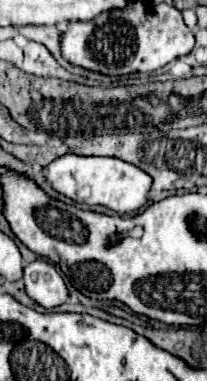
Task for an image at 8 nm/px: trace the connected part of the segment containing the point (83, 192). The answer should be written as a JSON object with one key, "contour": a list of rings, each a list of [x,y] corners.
{"contour":[[[64,154],[44,166],[44,176],[52,184],[52,188],[66,198],[80,202],[80,204],[100,204],[118,214],[134,212],[144,206],[152,178],[136,168],[130,162],[120,158],[102,158],[102,156],[78,156],[78,154]]]}

